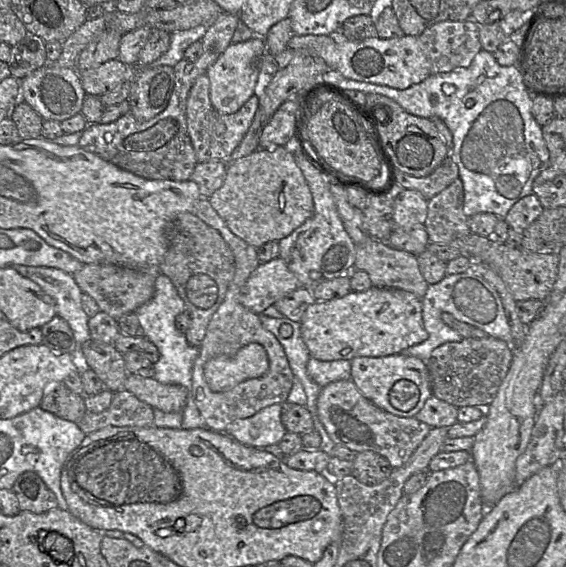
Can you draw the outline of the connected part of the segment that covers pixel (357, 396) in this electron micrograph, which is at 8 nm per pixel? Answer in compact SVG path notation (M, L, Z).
M351 379L338 380L322 387L316 403L315 417L321 422L329 438L337 445L355 452L372 451L385 457L393 468L407 462L416 448L432 429L416 417L401 417L391 414L365 398Z

